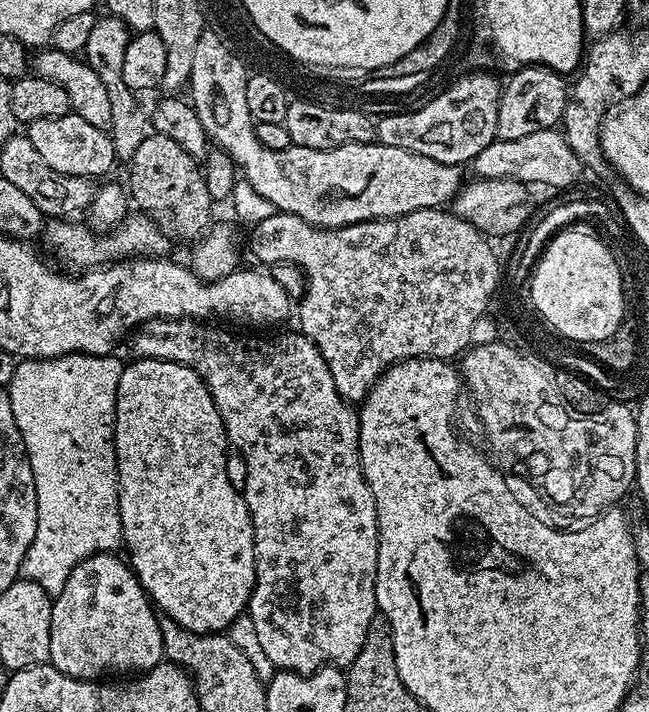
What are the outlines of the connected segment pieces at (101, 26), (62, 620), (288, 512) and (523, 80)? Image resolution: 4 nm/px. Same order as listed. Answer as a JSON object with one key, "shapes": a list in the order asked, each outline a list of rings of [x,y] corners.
{"shapes":[[[[111,14],[97,19],[94,30],[90,30],[88,46],[84,49],[82,56],[102,78],[102,86],[106,86],[106,94],[110,94],[110,126],[107,131],[112,138],[112,145],[116,151],[117,161],[131,161],[134,150],[142,146],[142,142],[150,134],[150,116],[147,111],[140,109],[141,97],[122,82],[122,57],[126,54],[126,46],[130,39],[130,29]]],[[[99,552],[90,558],[86,558],[82,562],[78,562],[78,566],[74,566],[74,570],[70,570],[70,578],[66,578],[66,586],[62,586],[62,590],[55,596],[52,601],[52,617],[50,618],[50,662],[58,670],[62,670],[62,674],[73,676],[79,680],[99,681],[107,672],[128,672],[124,674],[143,674],[155,668],[157,664],[165,659],[163,652],[162,630],[159,628],[161,617],[158,615],[157,609],[148,598],[140,579],[136,577],[136,573],[123,559],[119,560],[119,555],[110,552]]],[[[154,318],[143,320],[131,333],[132,356],[137,360],[169,360],[178,362],[187,368],[193,368],[200,375],[202,382],[210,390],[214,398],[214,406],[218,406],[218,414],[228,433],[228,442],[233,449],[240,451],[244,459],[244,484],[242,495],[248,503],[248,511],[252,514],[254,526],[254,554],[256,555],[256,585],[248,600],[247,616],[254,622],[254,634],[258,634],[258,642],[270,658],[273,669],[286,672],[307,674],[317,672],[325,666],[335,666],[341,670],[358,658],[358,650],[362,650],[362,642],[366,642],[366,630],[370,630],[370,622],[378,615],[376,607],[376,567],[378,566],[378,518],[374,494],[366,482],[364,472],[360,469],[360,417],[357,409],[349,401],[338,394],[338,386],[334,386],[334,378],[330,378],[330,370],[322,358],[322,354],[299,331],[272,334],[248,334],[252,336],[235,336],[227,332],[227,327],[211,328],[211,323],[201,322],[195,318]]],[[[527,66],[511,73],[507,80],[500,89],[500,101],[498,102],[496,135],[499,139],[523,138],[534,131],[555,129],[563,121],[570,84],[554,68]]]]}

